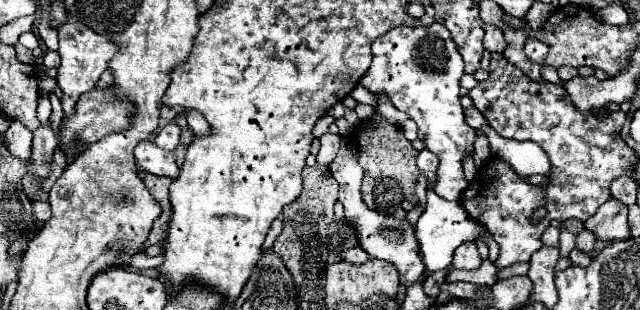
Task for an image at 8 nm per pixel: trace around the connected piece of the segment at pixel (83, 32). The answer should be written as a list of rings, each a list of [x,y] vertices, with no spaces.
[[[66,21],[64,25],[60,25],[58,27],[58,37],[60,37],[58,53],[62,57],[62,65],[58,67],[58,85],[64,93],[62,109],[64,109],[64,115],[72,115],[78,97],[82,93],[94,89],[100,75],[106,71],[108,61],[116,55],[118,45],[114,41],[110,41],[108,37],[98,35],[96,31],[92,31],[88,25],[84,25],[80,21]]]

